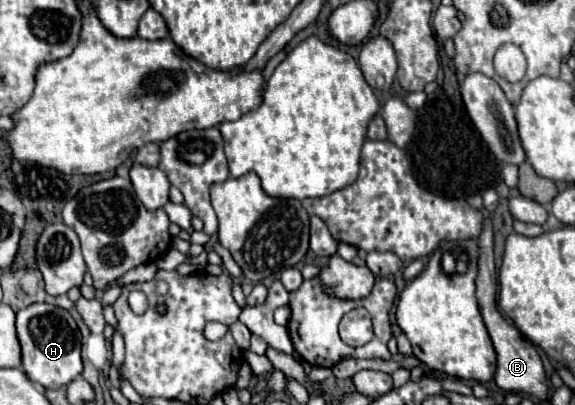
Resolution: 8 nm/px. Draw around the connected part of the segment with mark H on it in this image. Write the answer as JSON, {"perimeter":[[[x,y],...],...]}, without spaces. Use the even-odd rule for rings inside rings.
{"perimeter":[[[31,304],[17,312],[17,336],[23,348],[25,374],[43,388],[65,388],[83,372],[81,332],[73,316],[53,304]]]}

